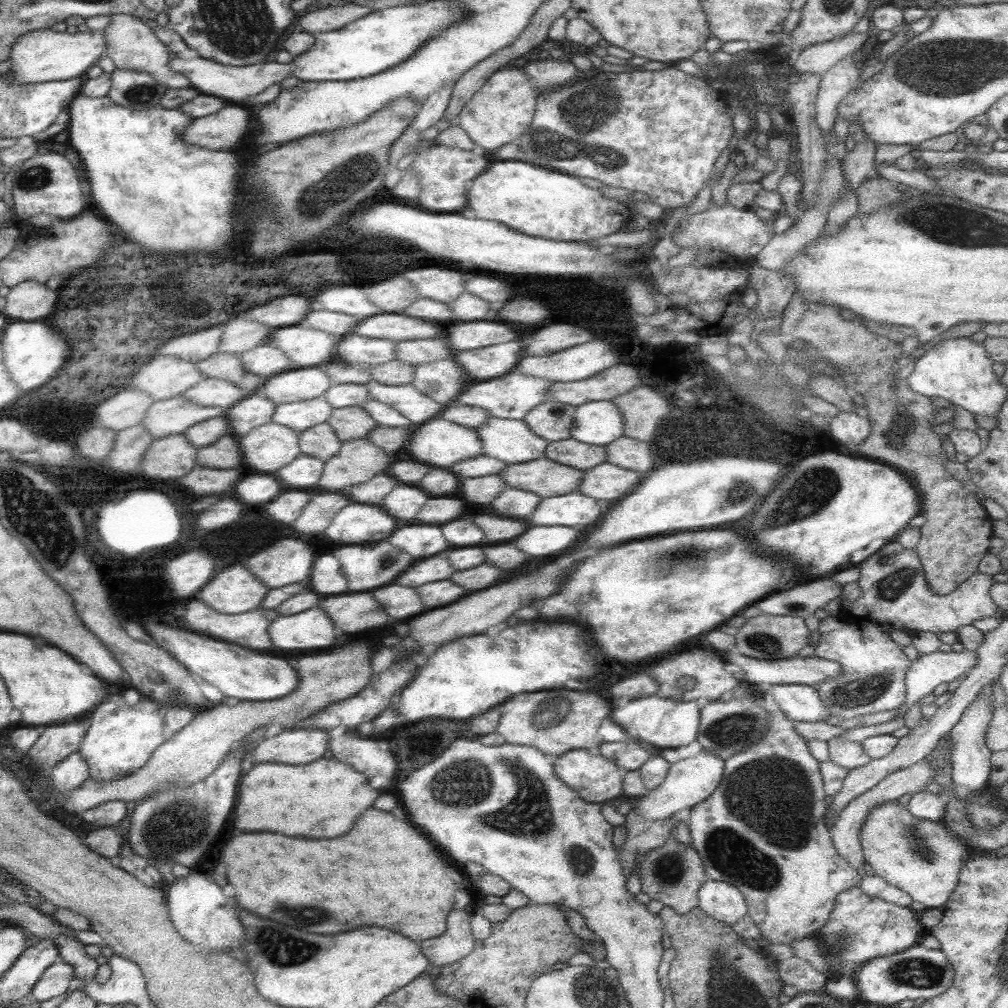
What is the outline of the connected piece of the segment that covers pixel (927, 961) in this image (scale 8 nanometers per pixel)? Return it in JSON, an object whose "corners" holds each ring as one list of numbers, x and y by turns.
{"corners":[[919,944,889,956,873,958,863,963,853,976,859,997,867,1005,889,1006,902,1000,920,1003,943,993,954,976,951,964,939,950,926,950]]}

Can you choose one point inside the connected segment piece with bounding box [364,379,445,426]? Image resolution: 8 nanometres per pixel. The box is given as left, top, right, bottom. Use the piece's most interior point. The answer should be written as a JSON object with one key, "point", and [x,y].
{"point":[416,408]}

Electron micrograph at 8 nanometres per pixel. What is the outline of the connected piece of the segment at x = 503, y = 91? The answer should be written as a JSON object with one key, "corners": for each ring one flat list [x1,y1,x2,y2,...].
{"corners":[[511,64,490,74,485,83,471,95,454,123,464,130,475,146,483,150,498,150,499,146,519,138,529,127,536,108,537,89,523,69]]}

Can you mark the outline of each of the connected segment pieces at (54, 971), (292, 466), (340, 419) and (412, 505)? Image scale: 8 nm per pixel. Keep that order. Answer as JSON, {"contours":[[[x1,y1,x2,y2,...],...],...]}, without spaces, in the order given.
{"contours":[[[61,962,51,964,41,973,41,976,28,992,29,1001,40,1004,67,992,73,977,73,966]],[[305,454,297,456,277,470,277,481,285,488,309,488,319,480,323,463]],[[347,406,331,410,326,424,333,429,339,441,365,439,369,430,376,427,375,422,365,413,363,407]],[[397,484,391,488,391,492,383,497,379,506,387,514,399,520,413,520,415,514,419,512,419,508,425,504,425,500,429,498,425,492,411,488,412,484]]]}

